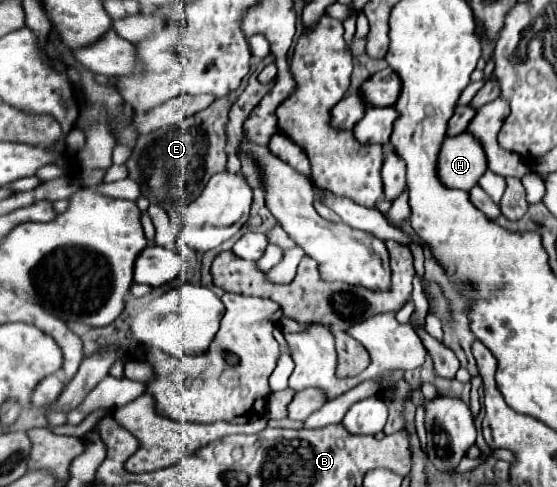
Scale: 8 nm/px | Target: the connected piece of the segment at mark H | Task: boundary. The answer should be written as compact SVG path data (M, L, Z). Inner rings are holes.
M468 130L446 138L438 158L440 180L450 188L470 190L488 170L488 160L482 142Z

